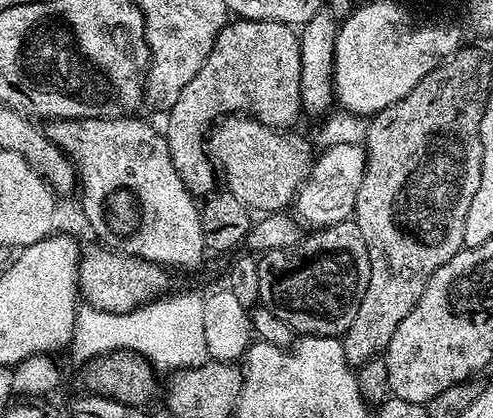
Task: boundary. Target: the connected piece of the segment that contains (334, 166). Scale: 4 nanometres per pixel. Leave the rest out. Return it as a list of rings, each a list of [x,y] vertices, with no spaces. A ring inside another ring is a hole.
[[[333,145],[324,149],[314,159],[313,169],[305,180],[305,185],[295,197],[295,216],[302,225],[310,224],[310,229],[329,228],[353,216],[355,198],[359,194],[359,182],[365,173],[365,149],[362,145]]]

